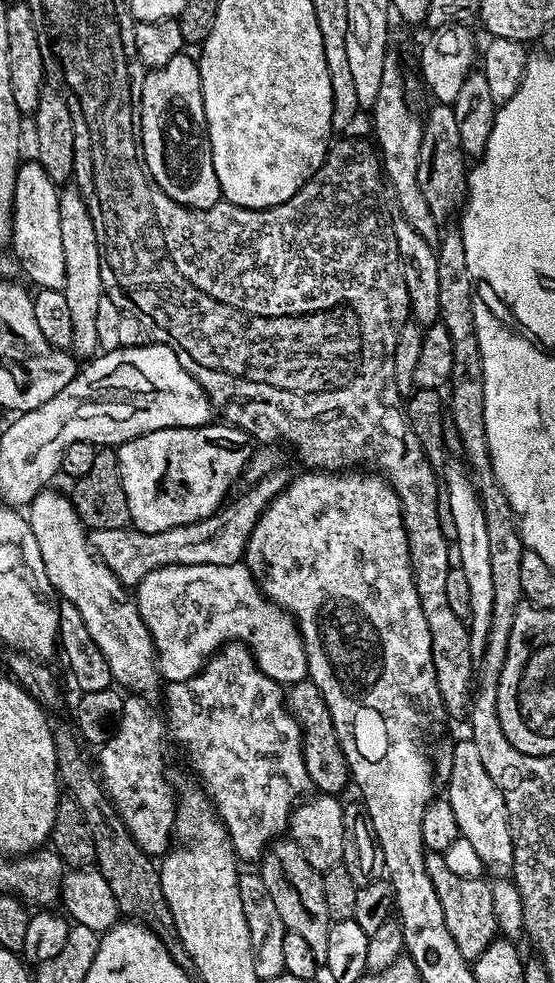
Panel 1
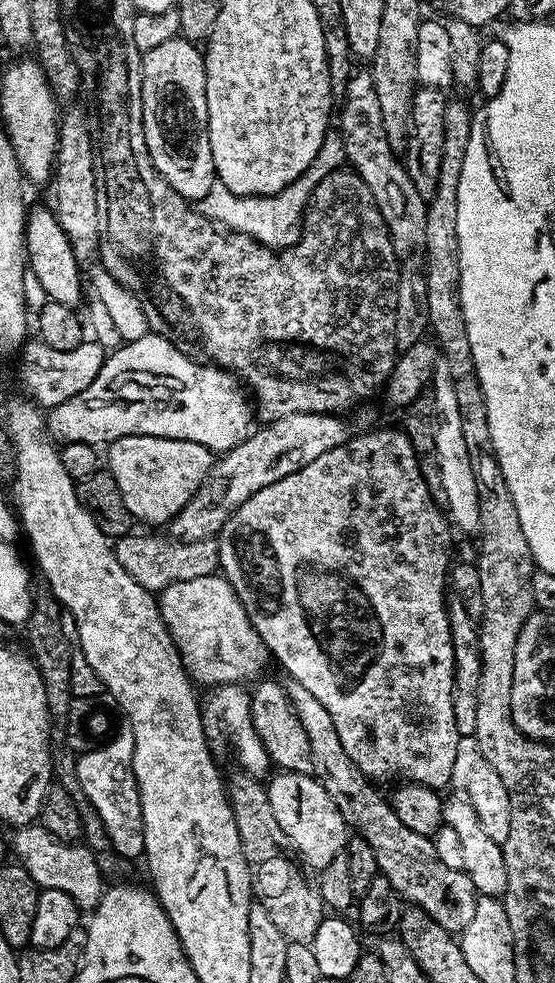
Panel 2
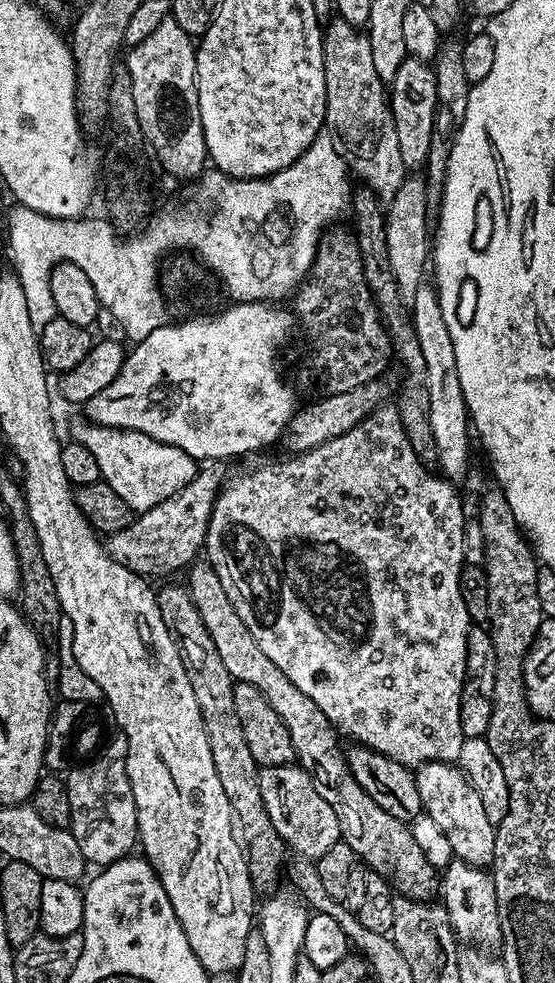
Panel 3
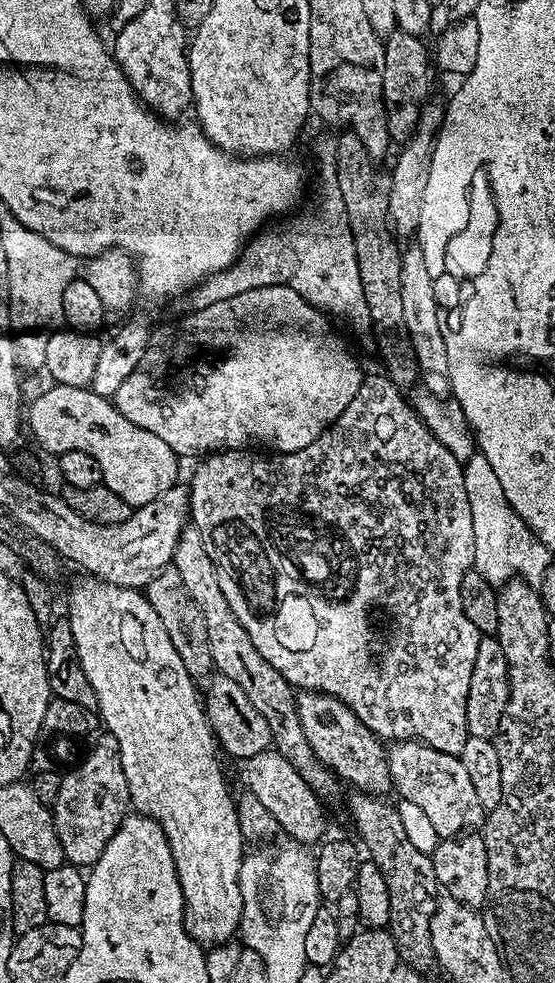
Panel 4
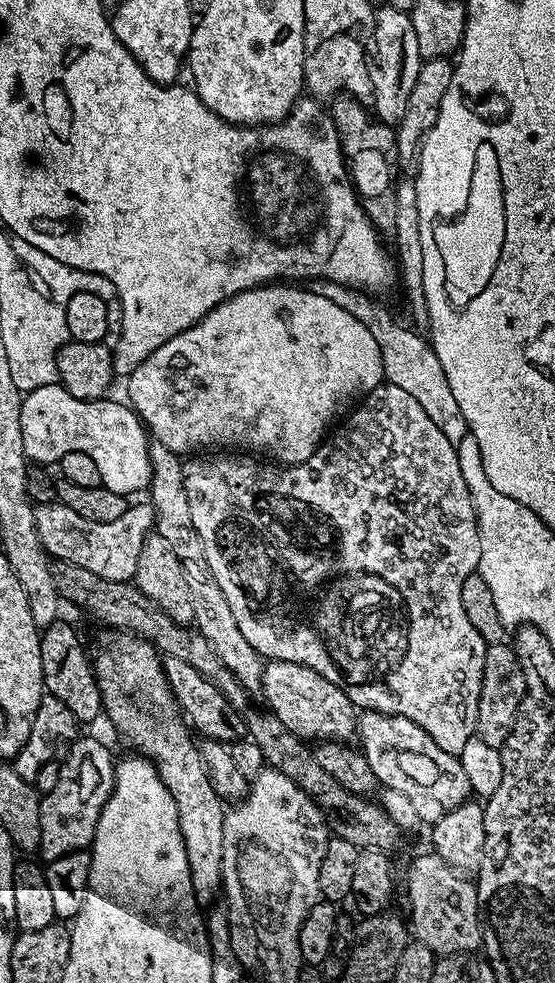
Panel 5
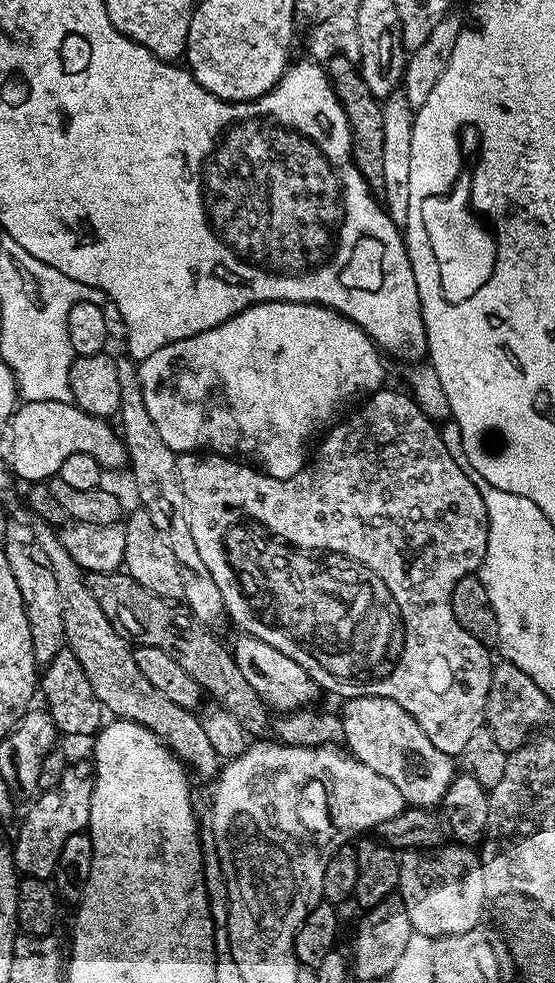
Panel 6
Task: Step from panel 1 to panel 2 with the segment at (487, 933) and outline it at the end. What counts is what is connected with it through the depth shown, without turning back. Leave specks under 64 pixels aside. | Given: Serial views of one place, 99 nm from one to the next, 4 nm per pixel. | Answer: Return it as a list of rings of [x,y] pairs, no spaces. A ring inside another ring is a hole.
[[[290,678],[286,682],[285,692],[310,740],[314,776],[330,794],[345,822],[368,843],[370,850],[374,850],[379,875],[387,878],[397,895],[405,901],[408,899],[409,905],[423,908],[431,920],[438,922],[438,926],[453,934],[463,932],[470,918],[474,918],[474,906],[478,899],[470,878],[459,867],[451,868],[446,861],[440,860],[437,841],[430,836],[414,834],[414,830],[407,828],[402,818],[398,818],[391,803],[380,797],[376,789],[379,787],[369,780],[365,772],[358,770],[354,758],[350,758],[350,754],[343,749],[334,722],[322,702],[297,680]]]

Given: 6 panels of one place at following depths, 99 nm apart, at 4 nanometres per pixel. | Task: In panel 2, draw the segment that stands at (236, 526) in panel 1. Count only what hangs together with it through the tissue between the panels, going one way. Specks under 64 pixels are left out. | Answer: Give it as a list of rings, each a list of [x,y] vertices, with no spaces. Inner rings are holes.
[[[136,535],[121,536],[115,541],[116,557],[118,562],[122,562],[122,570],[126,570],[126,574],[130,574],[130,578],[134,578],[134,582],[138,582],[138,586],[142,586],[150,593],[159,594],[163,592],[166,586],[170,586],[174,582],[188,582],[190,578],[210,576],[219,569],[220,546],[215,539],[177,540],[169,538],[167,535],[165,535],[166,537]]]

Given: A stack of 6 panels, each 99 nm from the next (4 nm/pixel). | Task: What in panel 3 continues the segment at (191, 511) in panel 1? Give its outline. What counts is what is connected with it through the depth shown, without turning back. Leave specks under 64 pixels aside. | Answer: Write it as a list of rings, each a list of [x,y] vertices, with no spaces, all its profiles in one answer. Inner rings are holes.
[[[83,422],[76,428],[75,443],[86,446],[98,461],[100,479],[122,497],[122,502],[139,514],[166,502],[178,490],[196,477],[197,461],[180,448],[158,442],[141,432],[125,428],[111,428],[91,422]]]

